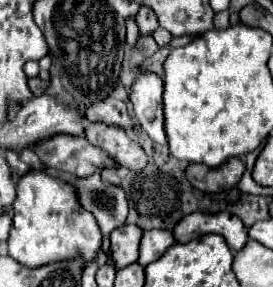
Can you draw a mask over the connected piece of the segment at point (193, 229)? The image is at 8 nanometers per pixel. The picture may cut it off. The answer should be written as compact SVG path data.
M229 212L219 214L189 214L173 230L177 242L189 242L205 234L221 234L233 252L239 252L247 242L247 228L243 230L241 220Z

